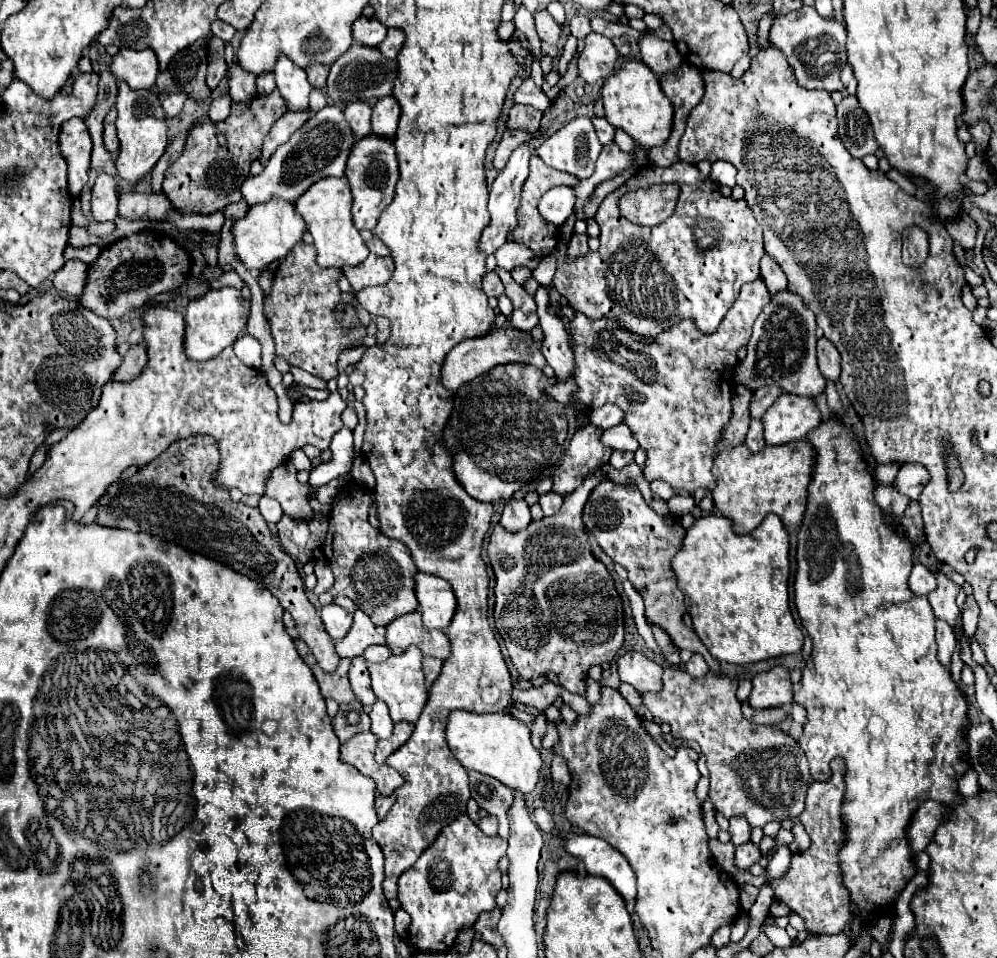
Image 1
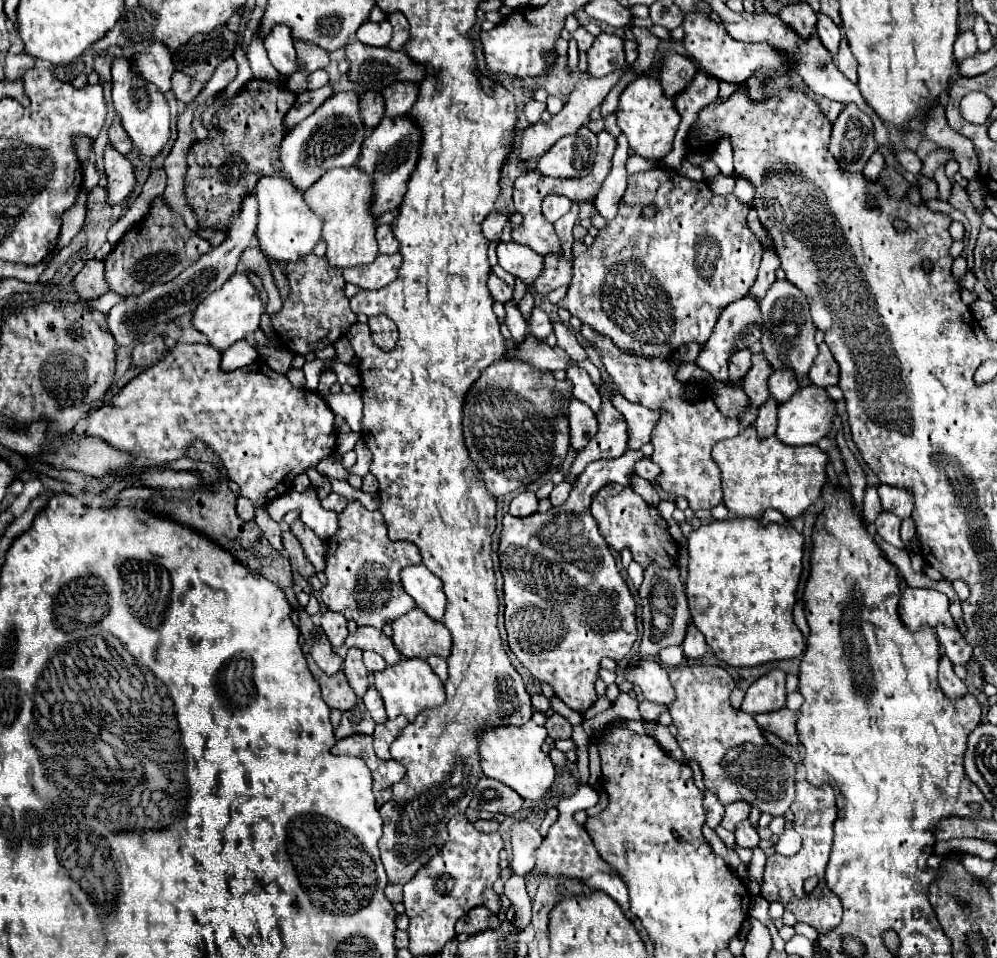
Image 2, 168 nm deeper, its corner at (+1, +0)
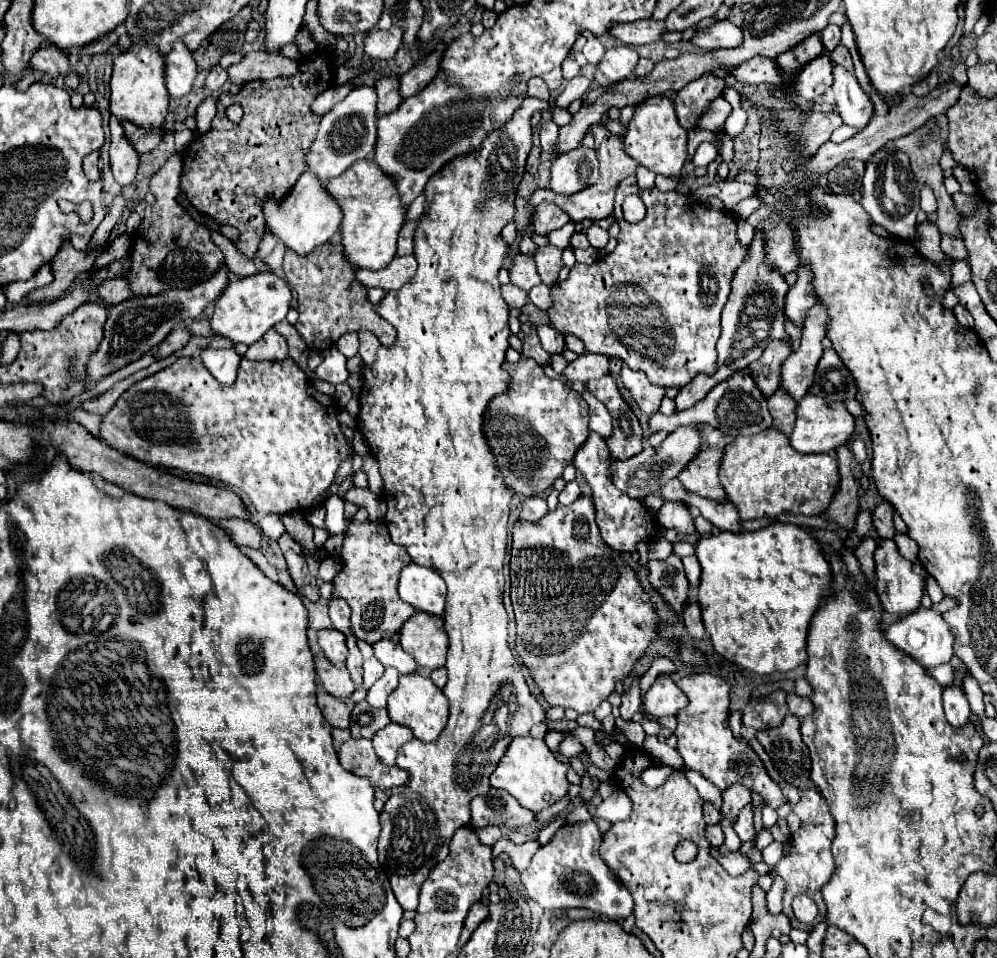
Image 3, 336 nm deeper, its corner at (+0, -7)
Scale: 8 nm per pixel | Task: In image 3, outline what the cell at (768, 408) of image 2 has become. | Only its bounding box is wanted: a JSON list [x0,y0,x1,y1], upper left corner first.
[767,388,795,436]

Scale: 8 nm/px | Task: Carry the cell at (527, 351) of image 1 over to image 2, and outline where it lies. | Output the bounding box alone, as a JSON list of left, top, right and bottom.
[512,335,576,371]

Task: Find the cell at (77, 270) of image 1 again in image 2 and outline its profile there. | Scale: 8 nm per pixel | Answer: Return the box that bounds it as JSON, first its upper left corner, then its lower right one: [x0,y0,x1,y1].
[72,259,106,299]

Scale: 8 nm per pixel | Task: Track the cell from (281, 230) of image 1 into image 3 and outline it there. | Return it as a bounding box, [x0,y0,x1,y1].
[263,172,339,256]

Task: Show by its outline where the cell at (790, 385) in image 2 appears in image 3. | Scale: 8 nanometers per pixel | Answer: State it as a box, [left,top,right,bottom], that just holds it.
[781,304,827,400]

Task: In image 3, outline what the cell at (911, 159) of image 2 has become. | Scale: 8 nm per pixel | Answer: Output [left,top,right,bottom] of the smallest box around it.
[831,124,857,144]

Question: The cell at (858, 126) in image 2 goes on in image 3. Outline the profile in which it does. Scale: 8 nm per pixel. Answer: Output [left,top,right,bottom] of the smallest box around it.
[827,160,865,194]

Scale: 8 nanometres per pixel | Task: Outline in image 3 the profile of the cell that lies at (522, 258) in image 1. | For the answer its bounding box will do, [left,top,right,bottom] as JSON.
[509,252,541,292]

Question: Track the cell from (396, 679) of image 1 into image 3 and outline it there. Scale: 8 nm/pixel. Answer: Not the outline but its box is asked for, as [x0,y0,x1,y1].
[387,672,449,742]

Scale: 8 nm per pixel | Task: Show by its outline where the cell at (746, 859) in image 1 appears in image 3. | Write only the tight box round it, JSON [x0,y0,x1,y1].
[733,806,755,842]

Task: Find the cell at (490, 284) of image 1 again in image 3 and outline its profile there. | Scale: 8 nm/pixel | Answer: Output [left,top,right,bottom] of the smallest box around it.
[501,284,527,308]

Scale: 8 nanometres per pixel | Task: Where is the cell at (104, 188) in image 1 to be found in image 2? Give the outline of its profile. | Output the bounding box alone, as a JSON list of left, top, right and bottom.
[104,143,136,205]

